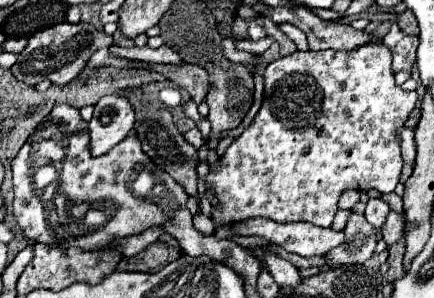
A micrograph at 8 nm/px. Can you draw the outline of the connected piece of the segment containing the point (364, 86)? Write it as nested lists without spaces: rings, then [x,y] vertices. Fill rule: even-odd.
[[[374,40],[356,52],[296,50],[294,54],[268,64],[264,74],[266,98],[258,116],[244,134],[228,146],[228,150],[218,158],[218,166],[210,168],[206,176],[206,184],[218,202],[218,208],[212,208],[214,224],[222,226],[264,216],[278,224],[304,220],[326,228],[334,220],[338,198],[344,190],[378,190],[380,194],[394,192],[404,164],[396,132],[404,126],[410,110],[416,106],[418,94],[396,86],[390,64],[392,54],[382,40]]]

